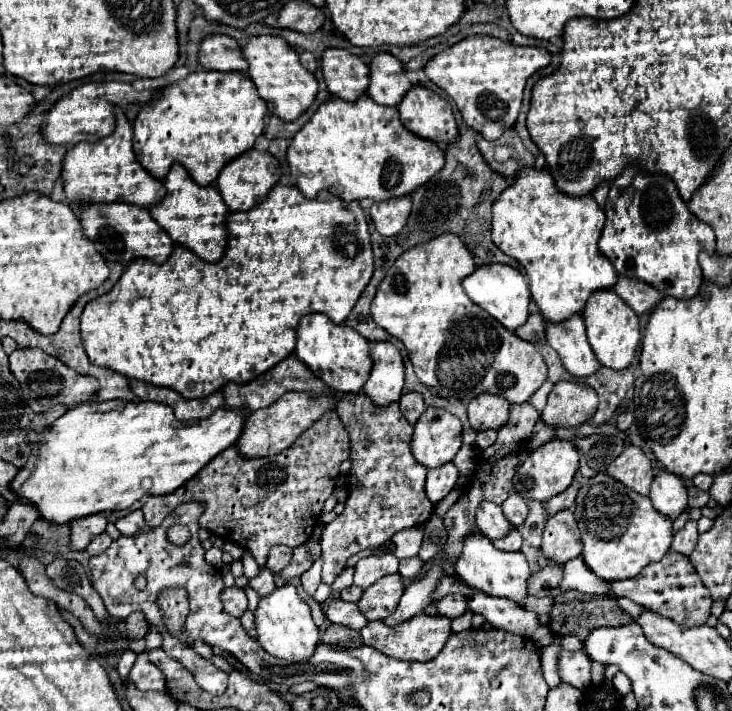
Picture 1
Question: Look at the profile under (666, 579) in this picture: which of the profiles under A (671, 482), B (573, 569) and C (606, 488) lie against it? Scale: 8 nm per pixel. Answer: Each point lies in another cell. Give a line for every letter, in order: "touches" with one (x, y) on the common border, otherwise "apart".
A: apart
B: touches (608, 589)
C: touches (641, 570)

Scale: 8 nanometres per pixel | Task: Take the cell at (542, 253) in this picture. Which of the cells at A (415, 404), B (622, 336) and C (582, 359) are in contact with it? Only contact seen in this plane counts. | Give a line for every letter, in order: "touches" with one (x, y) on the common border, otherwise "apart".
A: apart
B: touches (590, 295)
C: touches (564, 319)

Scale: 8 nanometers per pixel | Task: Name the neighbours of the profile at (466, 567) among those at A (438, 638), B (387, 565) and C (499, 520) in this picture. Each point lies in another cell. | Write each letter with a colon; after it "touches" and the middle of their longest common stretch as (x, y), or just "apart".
A: apart
B: apart
C: touches (486, 535)

